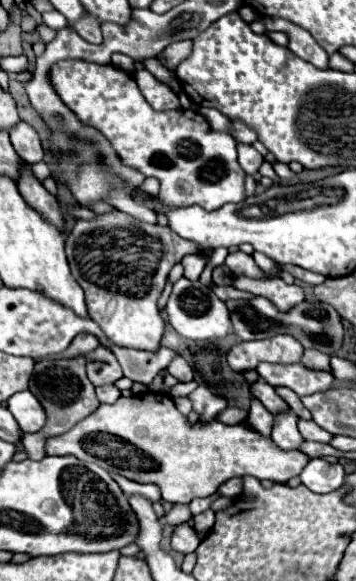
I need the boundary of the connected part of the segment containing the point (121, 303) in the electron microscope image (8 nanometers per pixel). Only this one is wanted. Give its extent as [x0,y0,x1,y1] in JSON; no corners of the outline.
[65,210,213,352]

